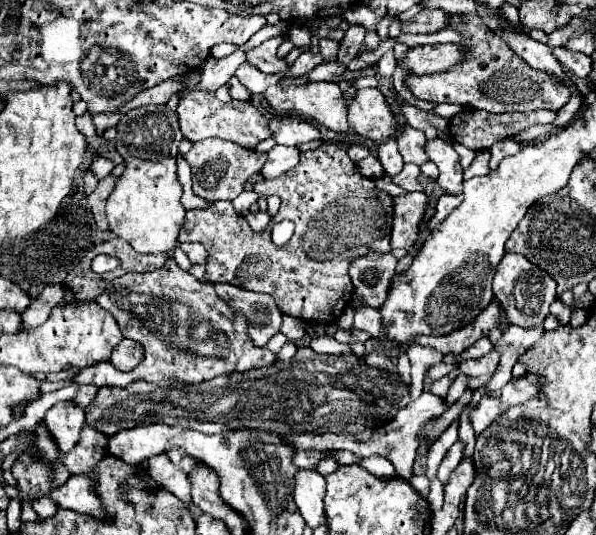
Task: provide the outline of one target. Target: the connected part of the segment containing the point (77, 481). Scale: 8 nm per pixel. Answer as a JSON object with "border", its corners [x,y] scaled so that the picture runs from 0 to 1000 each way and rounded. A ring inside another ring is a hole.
{"border":[[[141,886],[138,890],[117,890],[111,905],[84,916],[81,931],[87,931],[101,950],[151,961],[158,968],[178,968],[178,957],[171,953],[168,935],[154,916],[151,893],[144,893]]]}

